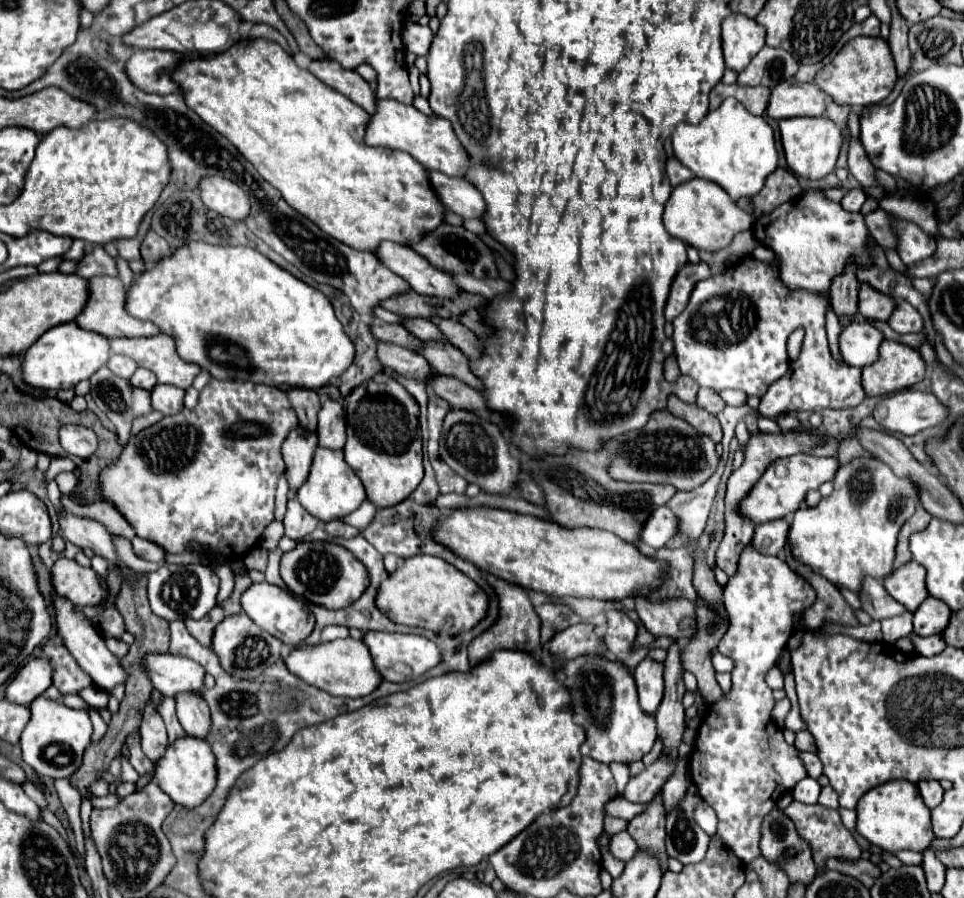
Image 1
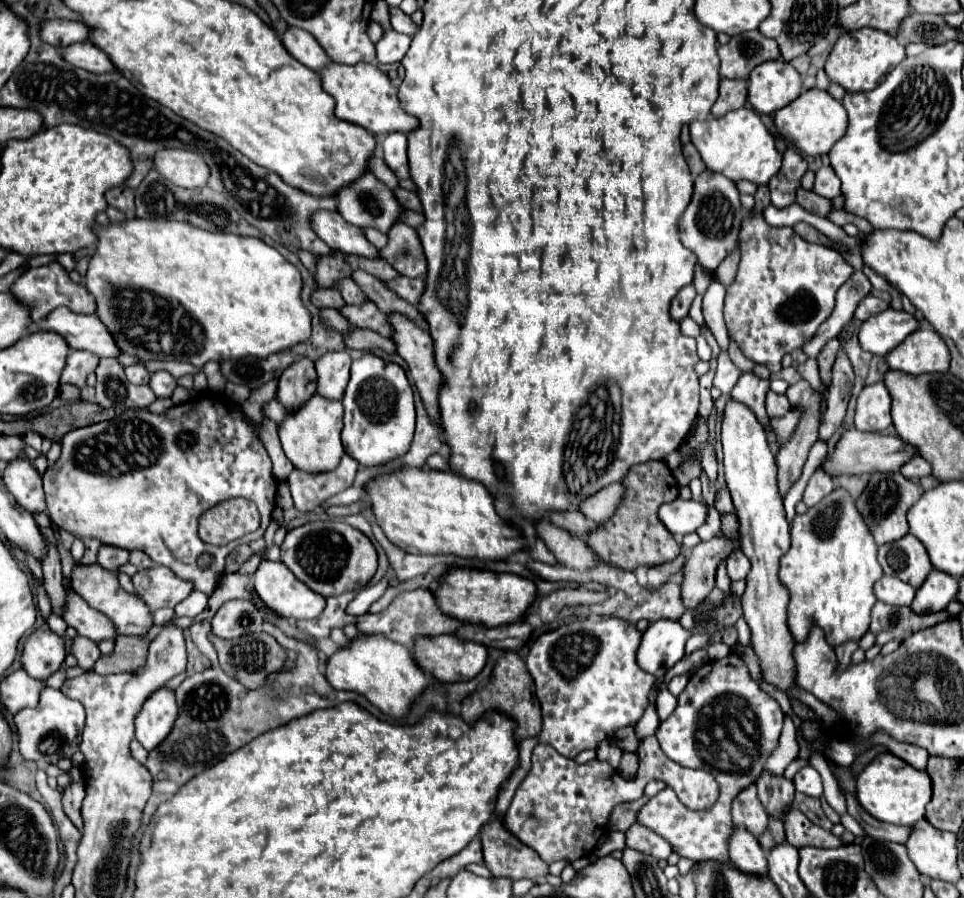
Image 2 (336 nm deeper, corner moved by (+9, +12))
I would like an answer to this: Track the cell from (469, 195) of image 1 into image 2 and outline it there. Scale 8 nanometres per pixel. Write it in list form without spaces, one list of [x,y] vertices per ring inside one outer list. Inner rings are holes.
[[[389,133],[381,141],[385,163],[397,175],[397,179],[409,179],[409,165],[407,165],[407,137],[405,133]]]

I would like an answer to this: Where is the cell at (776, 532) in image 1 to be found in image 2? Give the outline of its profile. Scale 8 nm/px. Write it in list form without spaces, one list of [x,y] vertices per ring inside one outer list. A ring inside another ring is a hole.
[[[737,551],[735,555],[731,555],[731,557],[727,559],[727,575],[729,575],[731,581],[745,579],[747,573],[749,573],[749,569],[751,569],[749,559],[747,559],[741,551]]]

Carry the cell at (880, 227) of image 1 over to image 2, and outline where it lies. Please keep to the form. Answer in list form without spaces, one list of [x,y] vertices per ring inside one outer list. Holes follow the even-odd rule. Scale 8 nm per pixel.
[[[807,189],[797,191],[797,203],[803,209],[807,209],[809,213],[815,213],[815,215],[821,215],[821,217],[827,217],[827,213],[831,211],[831,203],[825,197],[819,197],[817,193],[807,191]]]

